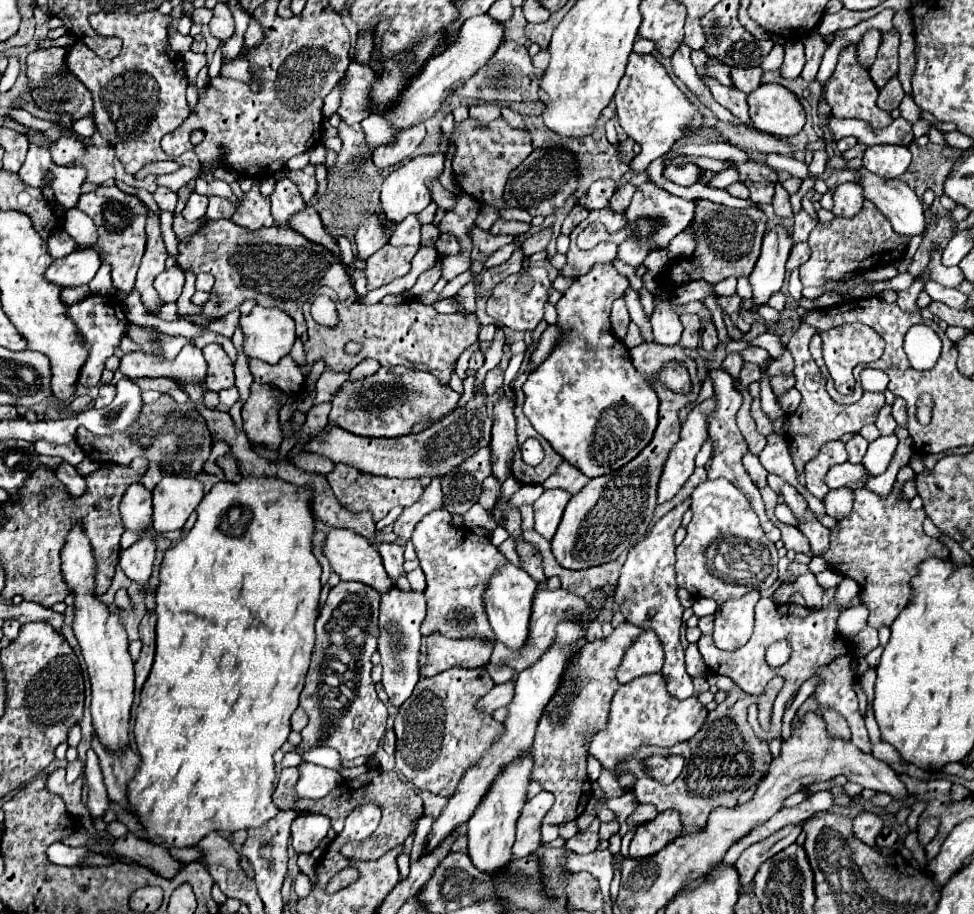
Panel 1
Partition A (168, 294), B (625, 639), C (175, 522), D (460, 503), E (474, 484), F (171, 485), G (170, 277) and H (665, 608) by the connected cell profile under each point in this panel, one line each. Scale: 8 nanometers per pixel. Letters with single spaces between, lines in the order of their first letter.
A G
B
C F
D E
H

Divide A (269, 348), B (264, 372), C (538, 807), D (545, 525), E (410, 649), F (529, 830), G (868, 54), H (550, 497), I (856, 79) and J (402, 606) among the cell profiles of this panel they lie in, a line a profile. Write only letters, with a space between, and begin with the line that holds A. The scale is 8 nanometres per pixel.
A
B
C F
D H
E J
G
I

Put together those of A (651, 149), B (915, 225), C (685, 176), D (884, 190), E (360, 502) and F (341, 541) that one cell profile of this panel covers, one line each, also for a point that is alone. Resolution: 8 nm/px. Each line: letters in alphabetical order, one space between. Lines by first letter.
A
B D
C
E
F

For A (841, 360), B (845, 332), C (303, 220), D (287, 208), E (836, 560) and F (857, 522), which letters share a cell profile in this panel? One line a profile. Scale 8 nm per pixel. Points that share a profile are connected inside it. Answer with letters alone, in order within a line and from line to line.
A B
C
D
E F

